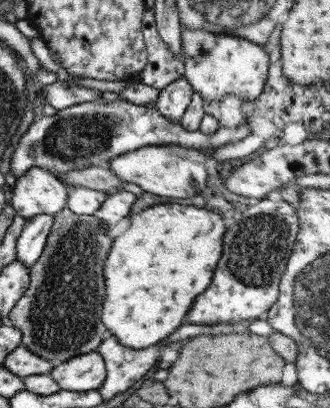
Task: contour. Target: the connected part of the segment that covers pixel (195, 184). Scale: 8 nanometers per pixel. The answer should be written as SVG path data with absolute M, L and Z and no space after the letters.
M152 145L121 154L111 158L105 165L124 182L132 182L144 192L156 196L172 198L188 198L198 195L205 190L206 168L204 160L211 158L210 153L214 148L184 148L178 145Z

